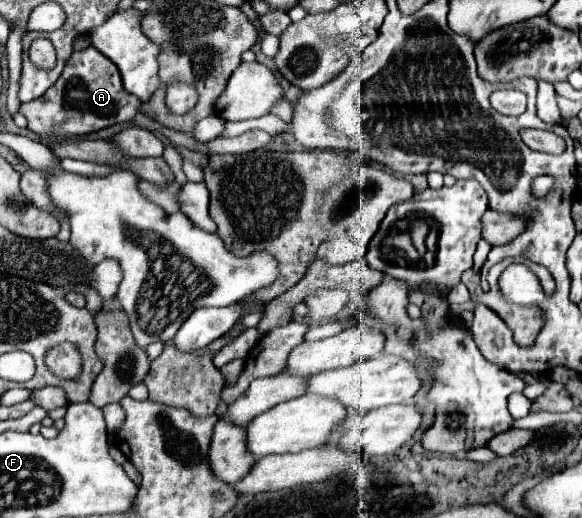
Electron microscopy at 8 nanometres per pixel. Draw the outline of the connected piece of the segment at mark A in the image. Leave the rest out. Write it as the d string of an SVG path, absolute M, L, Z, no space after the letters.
M96 47L74 51L68 59L58 81L38 99L20 105L20 111L28 119L28 129L42 137L82 137L104 127L126 123L138 113L140 99L126 93L118 67L106 59Z

